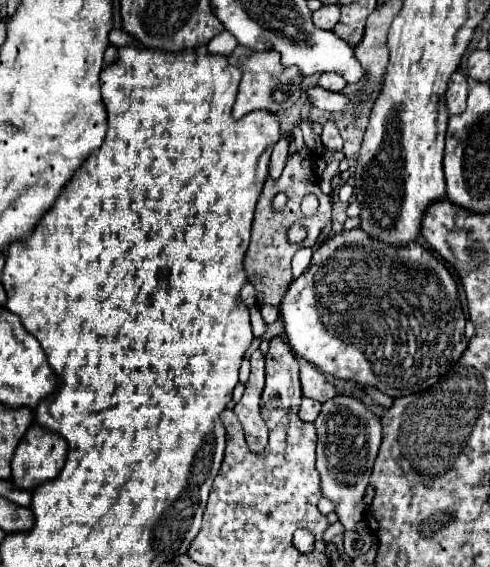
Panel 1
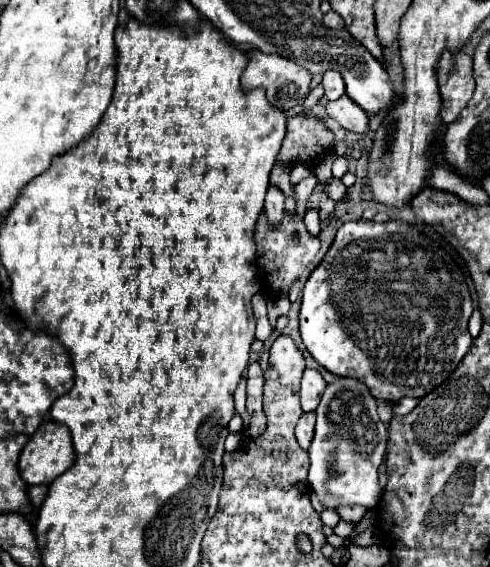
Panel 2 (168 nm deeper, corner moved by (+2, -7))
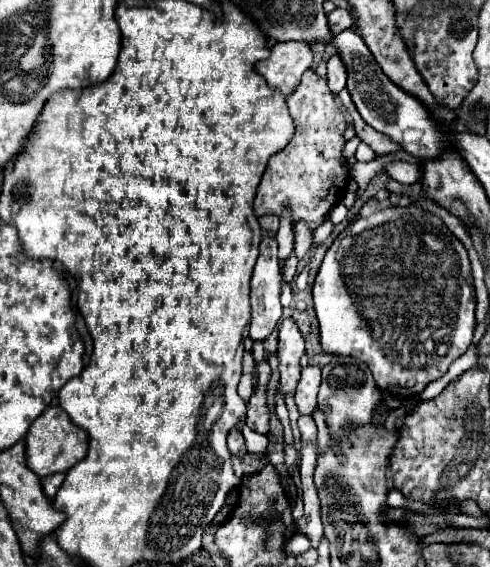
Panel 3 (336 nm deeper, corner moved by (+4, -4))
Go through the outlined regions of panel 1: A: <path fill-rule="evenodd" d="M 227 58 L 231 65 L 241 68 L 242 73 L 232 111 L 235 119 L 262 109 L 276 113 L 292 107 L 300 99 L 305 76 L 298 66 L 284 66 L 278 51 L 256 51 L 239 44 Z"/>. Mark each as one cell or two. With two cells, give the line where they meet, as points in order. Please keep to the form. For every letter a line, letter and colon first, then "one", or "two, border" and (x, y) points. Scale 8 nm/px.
A: one

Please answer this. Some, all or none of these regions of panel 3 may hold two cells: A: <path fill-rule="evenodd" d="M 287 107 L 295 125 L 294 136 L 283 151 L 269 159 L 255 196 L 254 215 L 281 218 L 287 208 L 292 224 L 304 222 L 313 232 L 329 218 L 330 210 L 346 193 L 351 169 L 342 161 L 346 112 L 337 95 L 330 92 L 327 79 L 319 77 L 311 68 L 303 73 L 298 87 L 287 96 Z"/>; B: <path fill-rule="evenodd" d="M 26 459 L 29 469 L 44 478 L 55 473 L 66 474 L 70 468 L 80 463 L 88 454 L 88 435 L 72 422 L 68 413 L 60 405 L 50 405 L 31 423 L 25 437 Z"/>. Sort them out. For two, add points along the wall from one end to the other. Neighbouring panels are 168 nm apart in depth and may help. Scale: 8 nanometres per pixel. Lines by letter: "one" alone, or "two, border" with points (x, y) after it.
A: one
B: one

